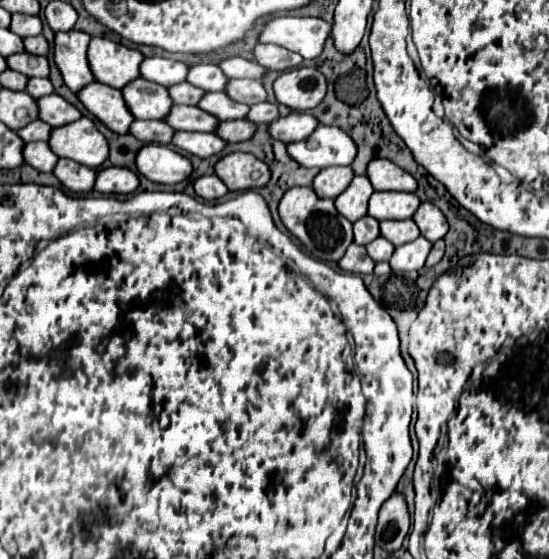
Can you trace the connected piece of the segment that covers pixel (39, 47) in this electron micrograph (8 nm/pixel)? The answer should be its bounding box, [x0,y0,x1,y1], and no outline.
[25,35,49,55]

